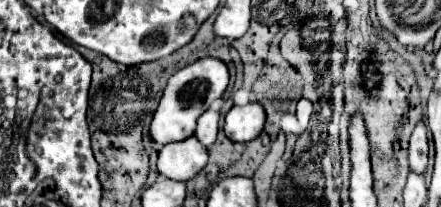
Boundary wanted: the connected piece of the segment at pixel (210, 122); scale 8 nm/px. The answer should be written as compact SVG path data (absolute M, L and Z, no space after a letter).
M208 110L198 118L194 136L198 138L198 142L202 142L204 148L210 148L216 142L216 134L218 134L218 112Z

